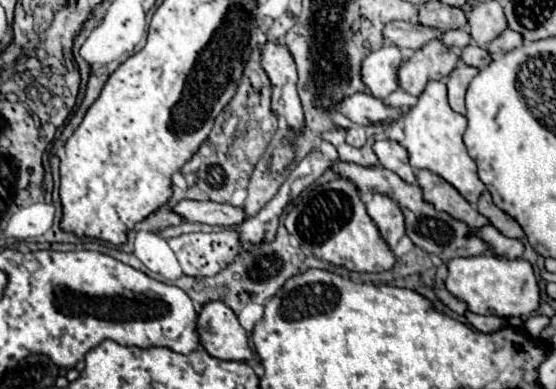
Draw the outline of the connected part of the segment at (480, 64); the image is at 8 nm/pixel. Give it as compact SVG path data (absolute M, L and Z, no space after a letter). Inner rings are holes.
M475 43L467 45L461 49L459 53L459 59L465 63L465 65L471 65L471 67L477 67L477 69L483 69L487 63L489 63L489 53L481 47L477 47Z

